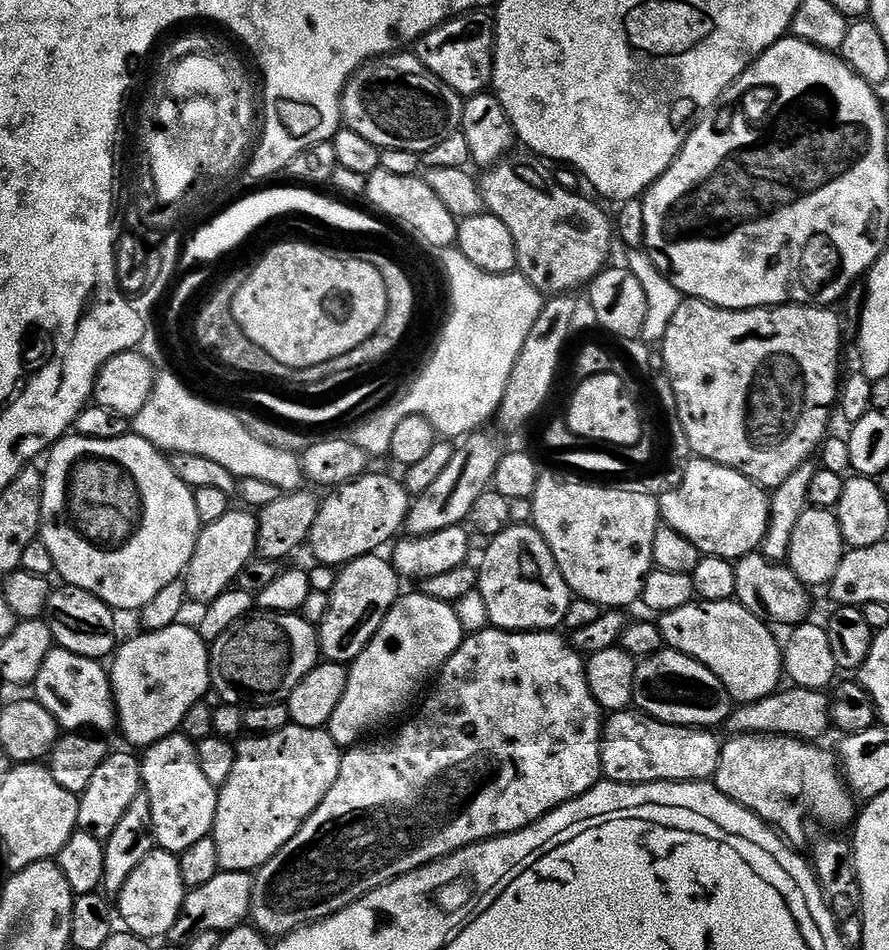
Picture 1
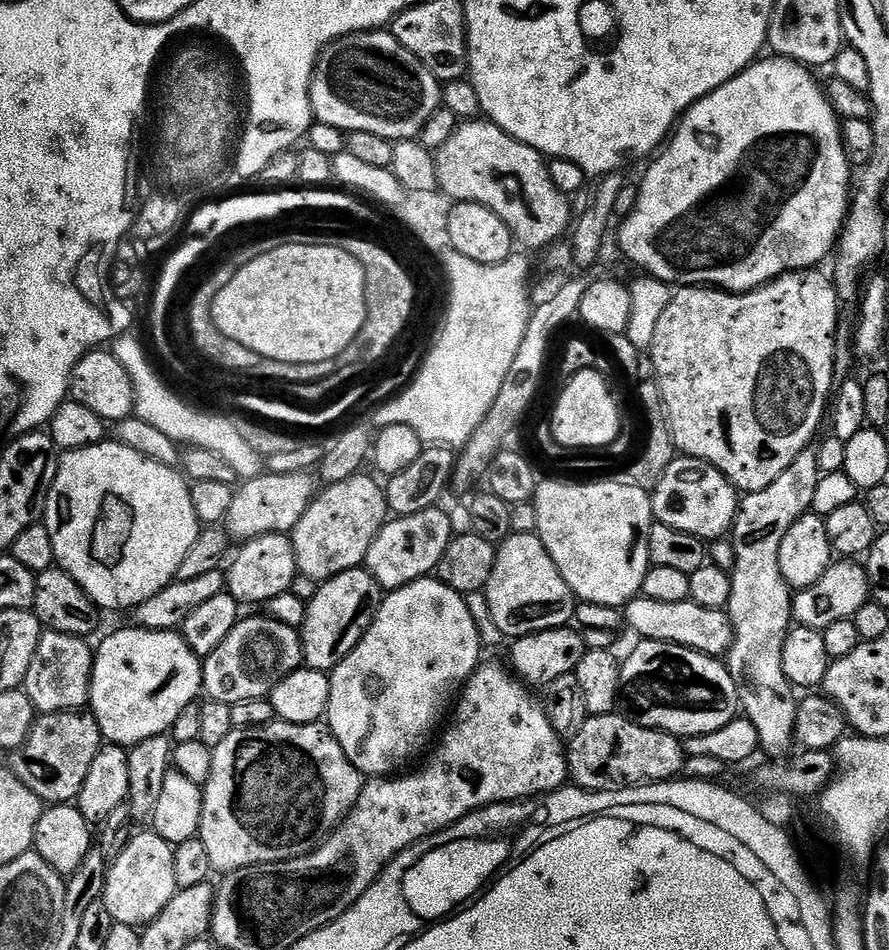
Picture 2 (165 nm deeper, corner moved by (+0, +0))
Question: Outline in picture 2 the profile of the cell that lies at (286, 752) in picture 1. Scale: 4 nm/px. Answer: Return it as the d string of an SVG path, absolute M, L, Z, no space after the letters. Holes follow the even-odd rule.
M273 722L265 727L257 727L249 736L252 737L249 740L242 741L237 748L232 745L232 742L225 742L214 749L212 773L202 788L204 809L200 819L198 839L202 845L207 863L215 871L217 868L220 874L236 872L239 868L249 868L255 864L281 864L284 860L295 860L297 856L306 856L309 852L316 851L360 801L362 774L348 761L344 753L344 745L334 739L327 727L321 726L319 723L285 724L283 722Z

